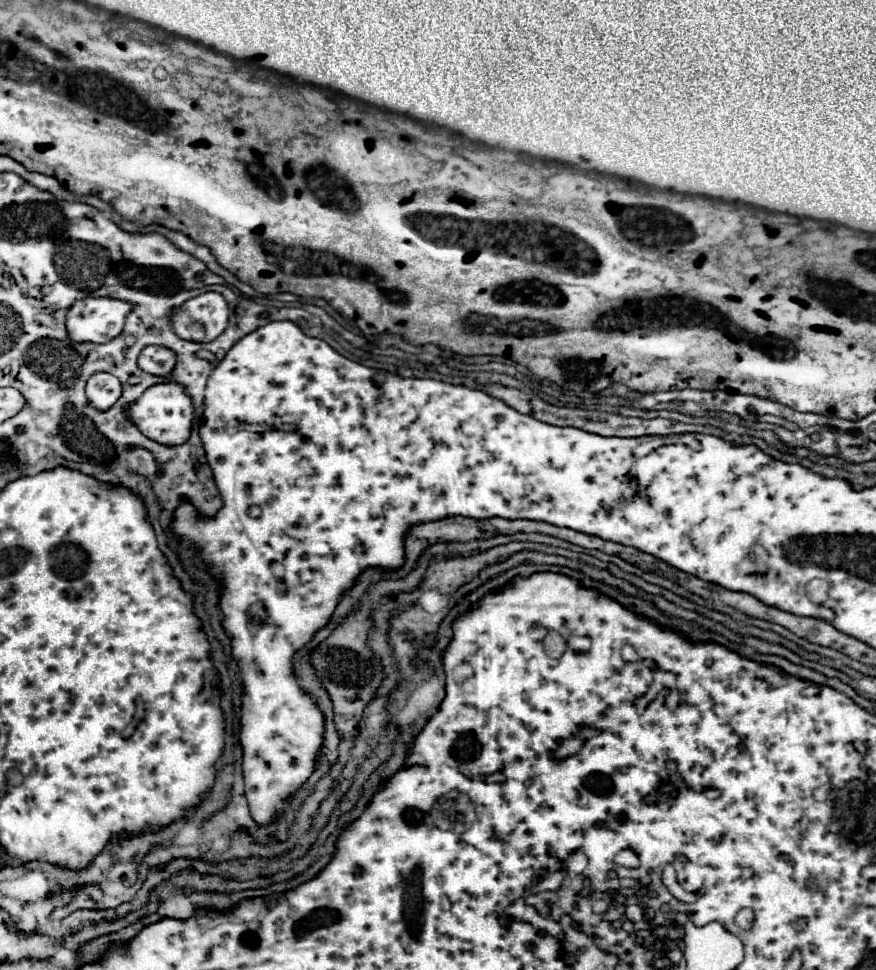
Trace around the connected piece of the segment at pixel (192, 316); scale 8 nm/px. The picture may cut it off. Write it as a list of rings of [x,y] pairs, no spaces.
[[[206,291],[198,297],[188,299],[180,311],[172,317],[174,333],[180,337],[188,337],[188,321],[198,321],[206,327],[205,342],[216,339],[228,325],[230,310],[228,303],[220,293]]]

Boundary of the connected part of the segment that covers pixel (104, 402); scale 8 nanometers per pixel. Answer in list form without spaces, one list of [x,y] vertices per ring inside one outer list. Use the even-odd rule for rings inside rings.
[[[96,373],[88,380],[85,392],[92,407],[106,411],[120,398],[122,386],[111,374]]]

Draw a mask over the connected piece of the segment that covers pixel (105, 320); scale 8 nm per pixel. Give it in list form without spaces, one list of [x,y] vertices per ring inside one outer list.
[[[86,295],[66,313],[68,337],[74,343],[107,343],[122,333],[131,310],[128,301]]]

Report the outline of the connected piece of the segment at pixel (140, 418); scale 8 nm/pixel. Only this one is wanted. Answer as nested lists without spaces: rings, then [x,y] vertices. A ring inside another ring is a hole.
[[[162,383],[150,387],[138,403],[130,407],[130,419],[136,423],[136,427],[150,439],[162,443],[162,445],[180,445],[190,437],[194,409],[190,397],[184,393],[184,389],[178,383]]]

